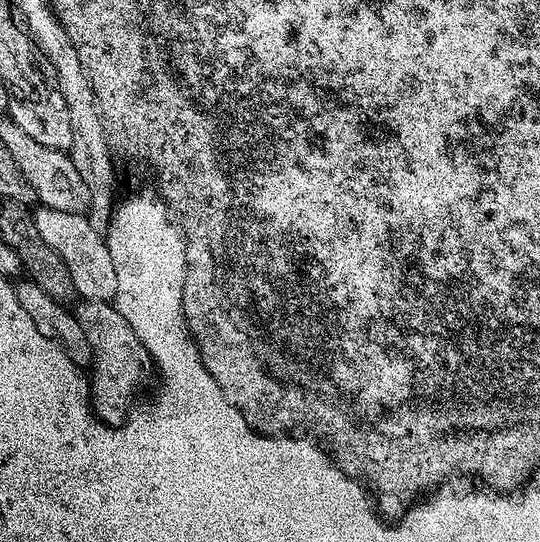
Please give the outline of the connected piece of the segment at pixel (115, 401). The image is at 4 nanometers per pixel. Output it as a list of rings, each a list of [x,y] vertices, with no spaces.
[[[83,301],[74,315],[81,323],[81,331],[85,331],[85,339],[89,339],[89,347],[93,354],[93,368],[89,373],[91,386],[91,407],[96,415],[107,425],[122,426],[133,412],[131,404],[135,396],[143,389],[147,376],[152,376],[153,362],[147,349],[137,339],[128,314],[115,309],[114,304],[105,301]]]

